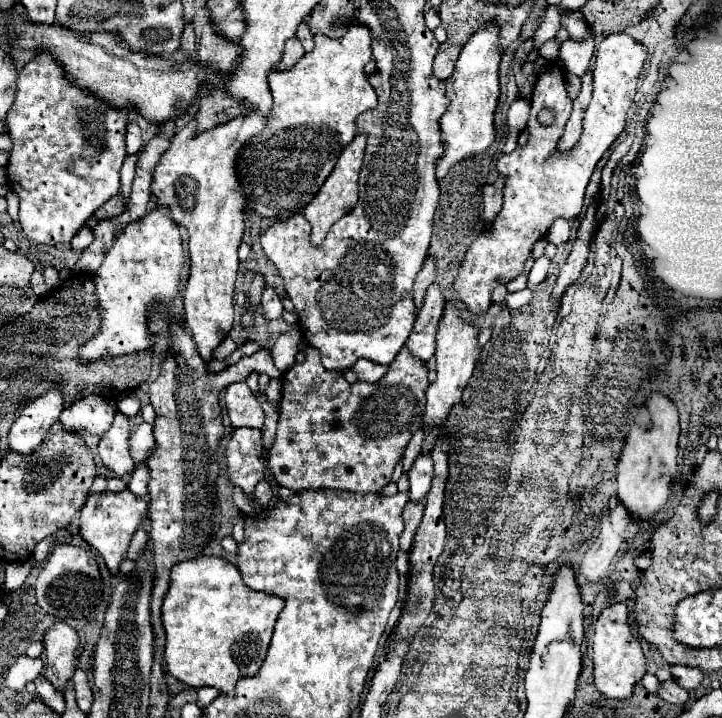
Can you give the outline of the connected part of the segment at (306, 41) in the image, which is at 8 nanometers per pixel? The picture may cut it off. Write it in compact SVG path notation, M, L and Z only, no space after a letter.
M303 22L303 24L299 26L299 30L297 30L297 38L301 40L305 52L309 52L309 48L313 48L313 32L309 30L307 22Z

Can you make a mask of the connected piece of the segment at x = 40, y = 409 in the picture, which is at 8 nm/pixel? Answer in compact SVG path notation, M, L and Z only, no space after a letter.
M59 390L45 392L37 400L29 402L17 422L9 430L9 448L29 448L29 440L45 440L51 424L59 420L63 410L63 396Z

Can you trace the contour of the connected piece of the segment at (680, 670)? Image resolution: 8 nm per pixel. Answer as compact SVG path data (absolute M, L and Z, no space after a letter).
M671 666L671 674L673 674L673 680L685 688L687 692L693 692L701 680L703 680L703 674L699 668L685 668L685 666Z

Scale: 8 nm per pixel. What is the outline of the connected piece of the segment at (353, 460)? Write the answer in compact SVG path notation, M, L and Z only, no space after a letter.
M403 346L395 360L389 364L387 374L377 382L355 382L349 384L343 374L329 372L321 364L317 348L305 348L299 360L281 376L283 392L279 402L279 422L273 448L269 452L269 468L275 480L293 490L317 490L335 488L351 492L379 492L391 482L395 464L401 460L405 446L411 436L423 426L425 412L425 390L429 386L427 366L415 360Z

